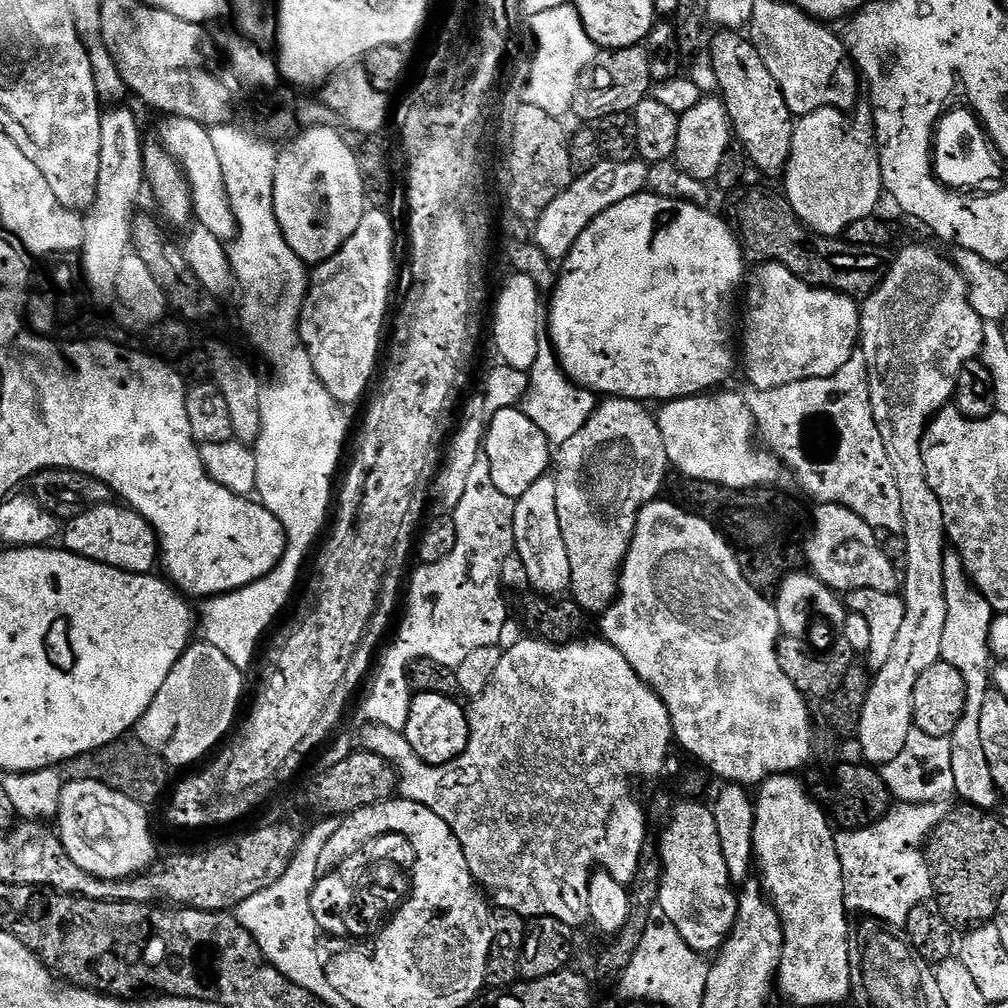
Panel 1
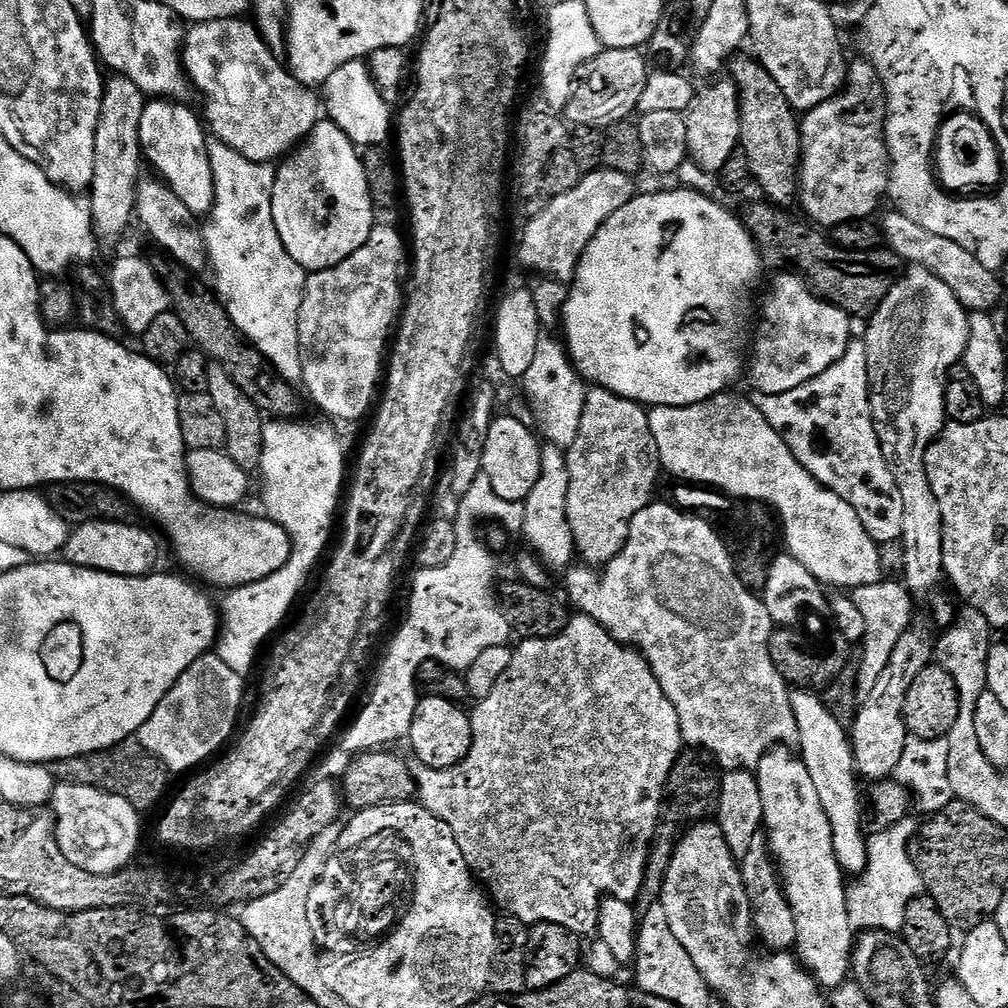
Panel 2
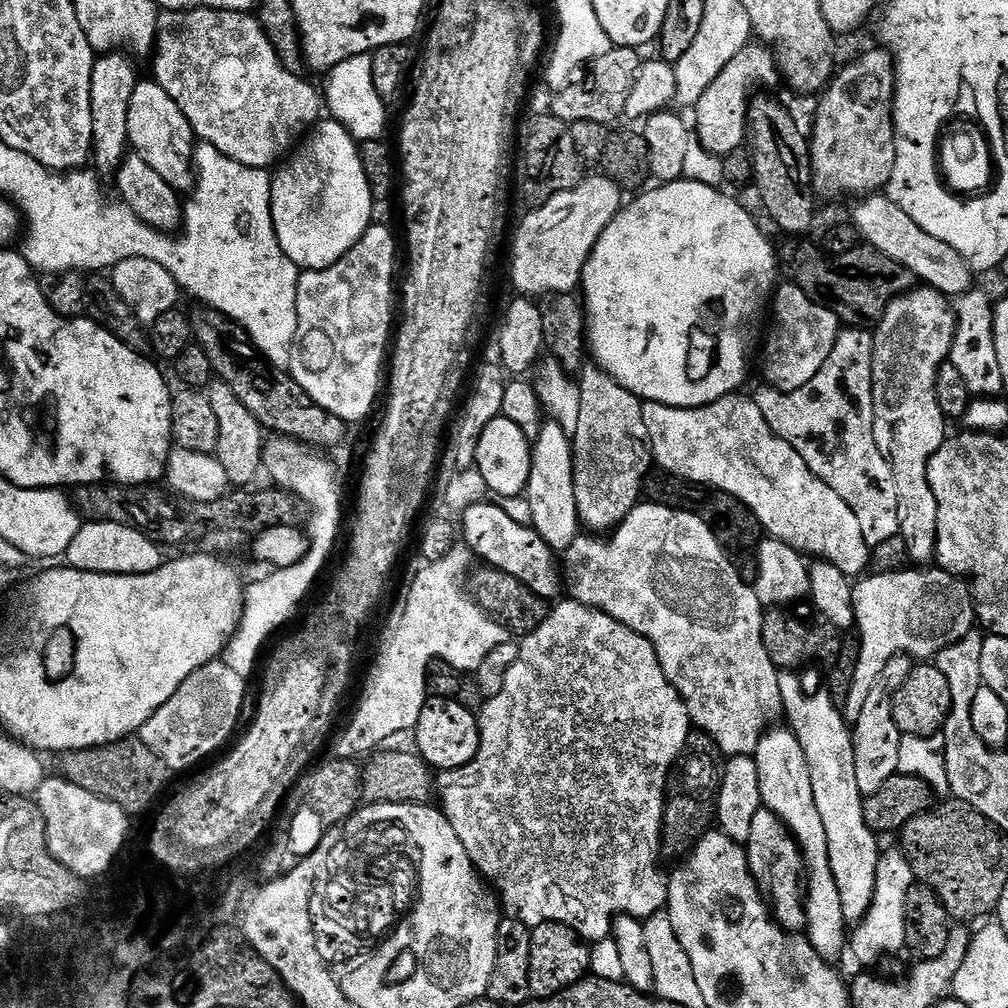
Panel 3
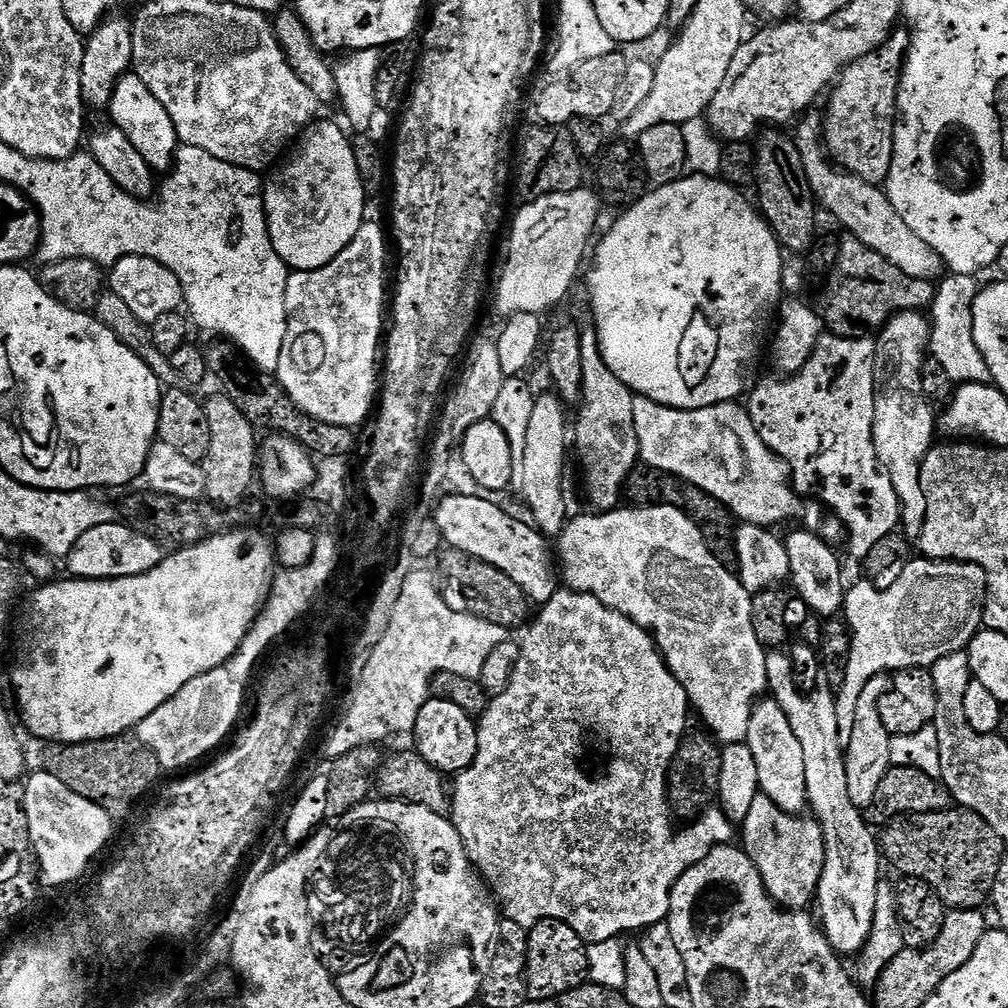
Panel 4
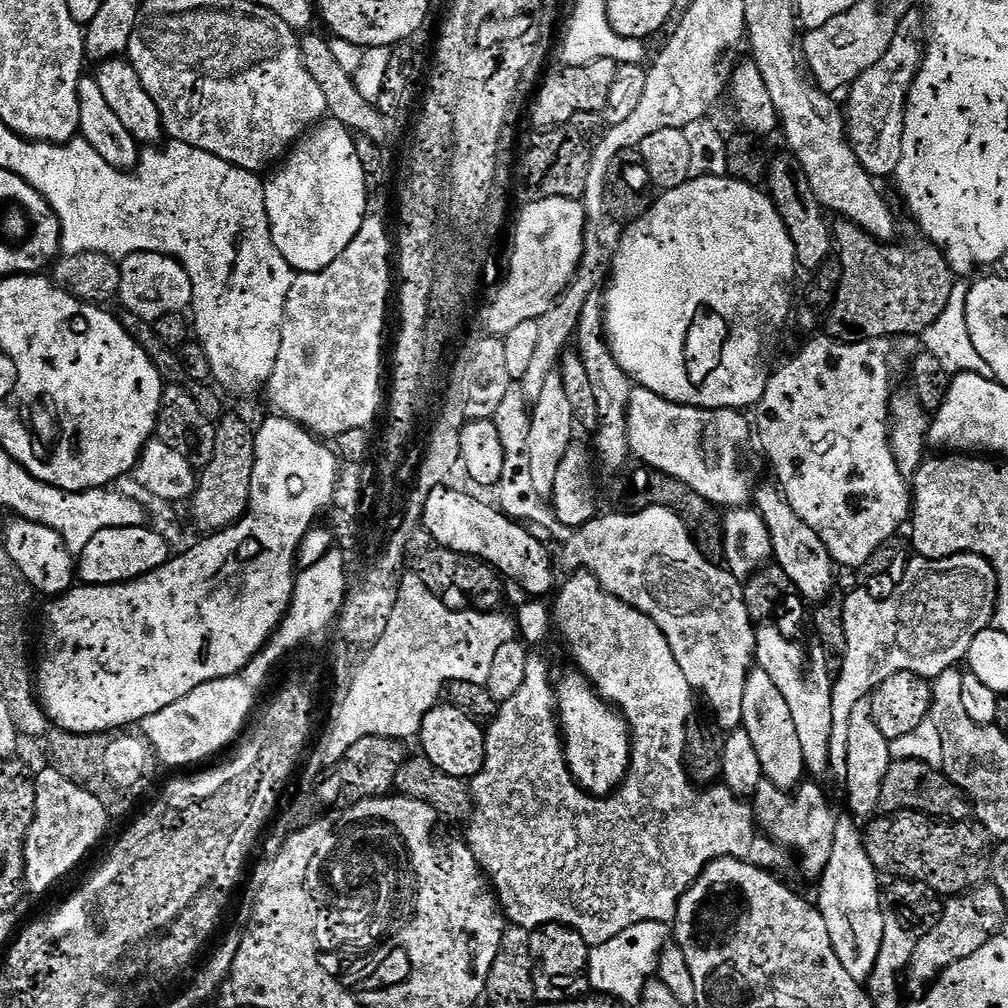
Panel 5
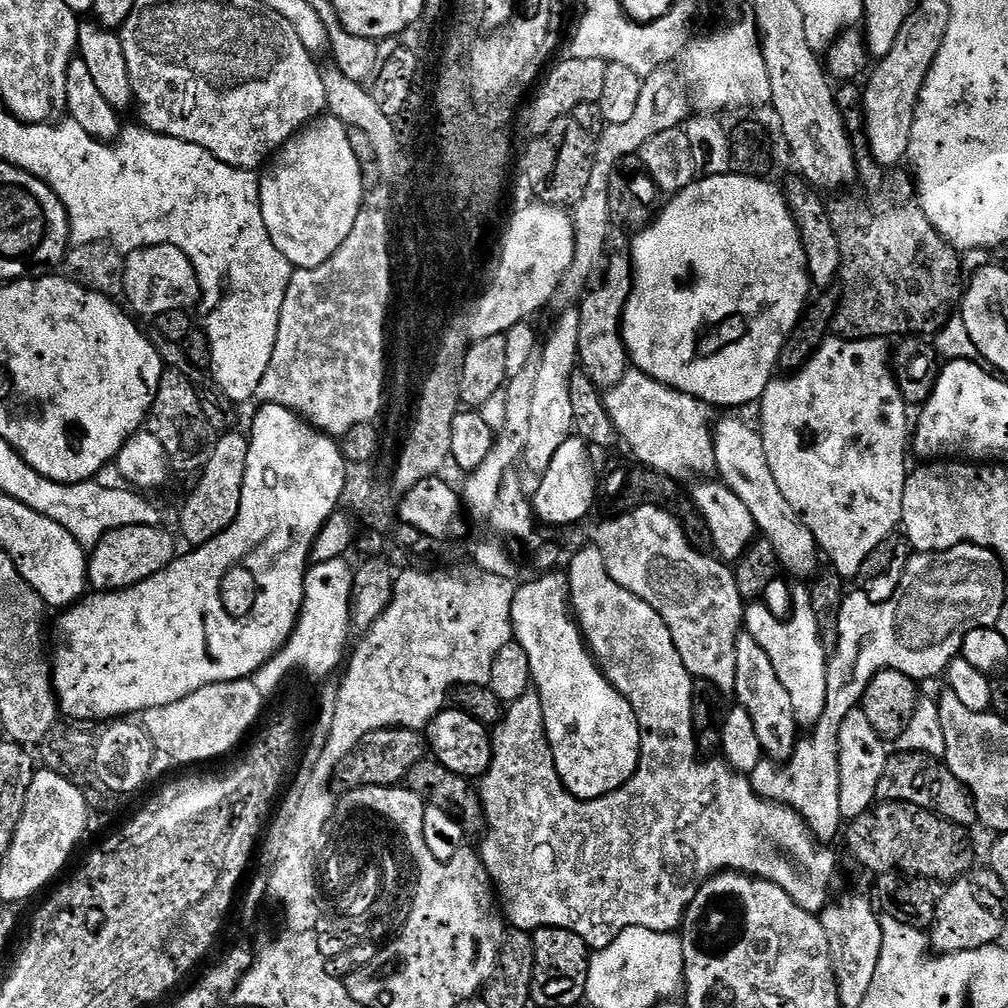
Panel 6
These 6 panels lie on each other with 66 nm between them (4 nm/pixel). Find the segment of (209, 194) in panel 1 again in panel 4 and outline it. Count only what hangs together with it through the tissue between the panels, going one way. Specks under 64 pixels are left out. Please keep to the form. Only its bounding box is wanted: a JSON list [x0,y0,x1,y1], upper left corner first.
[110,74,178,170]

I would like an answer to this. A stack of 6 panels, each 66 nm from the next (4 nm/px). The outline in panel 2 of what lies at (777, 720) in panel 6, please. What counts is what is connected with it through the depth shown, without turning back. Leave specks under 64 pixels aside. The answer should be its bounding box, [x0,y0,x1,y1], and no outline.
[754,746,854,990]

